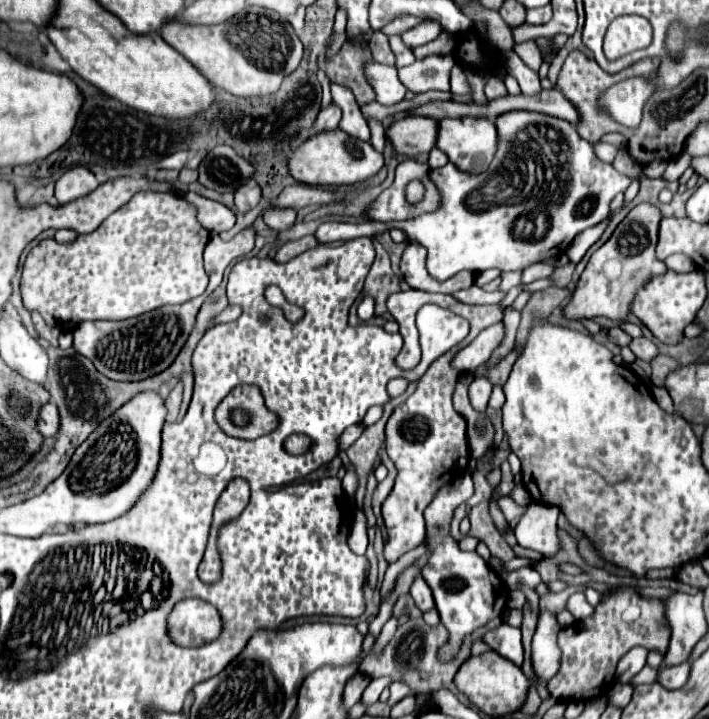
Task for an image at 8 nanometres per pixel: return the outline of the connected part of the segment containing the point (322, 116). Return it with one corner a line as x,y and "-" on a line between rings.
331,103
329,107
321,109
321,113
319,113
317,121
315,121
313,131
329,131
329,129
337,129
339,119
341,119
341,109
339,109
335,103

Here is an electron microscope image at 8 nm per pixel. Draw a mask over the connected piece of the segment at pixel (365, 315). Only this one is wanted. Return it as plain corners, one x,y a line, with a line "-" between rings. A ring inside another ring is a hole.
371,297
362,299
357,308
357,315
361,321
369,321
374,316
375,303

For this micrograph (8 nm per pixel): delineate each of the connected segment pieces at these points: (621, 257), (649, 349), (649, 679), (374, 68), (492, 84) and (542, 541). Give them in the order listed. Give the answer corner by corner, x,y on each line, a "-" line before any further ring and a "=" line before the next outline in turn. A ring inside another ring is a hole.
641,203
629,211
629,215
619,223
615,233
611,235
611,239
591,255
583,275
577,281
571,301
563,307
565,319
579,321
601,315
601,317
625,321
635,291
639,285
643,285
641,279
647,279
651,275
661,275
667,269
665,263
661,263
655,257
659,221
661,221
659,209
649,203
=
639,337
639,339
631,339
629,343
629,349
637,355
637,359
643,359
643,361
651,361
659,351
655,347
653,341
645,339
645,337
=
645,667
645,669
641,669
629,683
632,686
637,686
640,684
651,684
656,682
658,669
653,669
651,667
=
369,61
365,67
365,77
367,83
371,83
373,91
375,91
375,101
381,105
395,105
399,101
403,101
407,89
401,85
400,80
397,78
397,69
395,66
388,67
=
491,75
487,85
485,85
485,95
487,95
489,101
493,101
493,99
499,99
499,97
505,97
507,89
505,89
505,85
503,85
503,81
499,77
=
531,503
521,517
521,521
515,525
513,533
521,547
535,549
541,555
553,555
559,549
557,539
557,517
559,509
549,505

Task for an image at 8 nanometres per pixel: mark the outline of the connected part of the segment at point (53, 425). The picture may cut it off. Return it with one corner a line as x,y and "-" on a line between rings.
49,401
45,407
41,407
39,411
39,419
37,419
37,429
43,437
55,437
59,431
59,413
57,413
57,405
53,401

